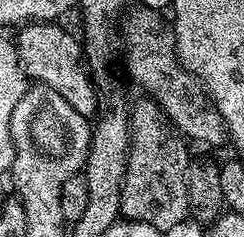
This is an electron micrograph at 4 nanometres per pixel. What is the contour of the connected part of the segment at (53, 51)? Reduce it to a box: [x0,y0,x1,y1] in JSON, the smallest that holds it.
[16,23,100,119]

